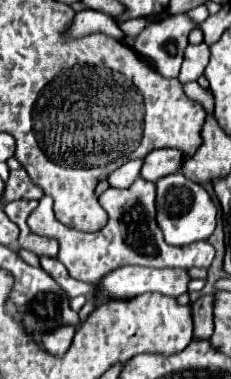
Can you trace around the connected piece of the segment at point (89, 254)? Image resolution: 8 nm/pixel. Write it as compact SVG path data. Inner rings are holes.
M137 179L127 189L107 189L101 193L99 205L107 211L109 221L101 231L95 233L69 229L53 219L51 197L43 197L27 219L27 225L33 233L55 239L59 243L57 259L67 267L69 275L79 281L97 283L105 273L109 273L109 269L117 269L121 265L143 265L157 269L207 269L215 257L215 249L207 241L197 241L187 247L171 247L163 241L163 233L155 225L155 183Z

